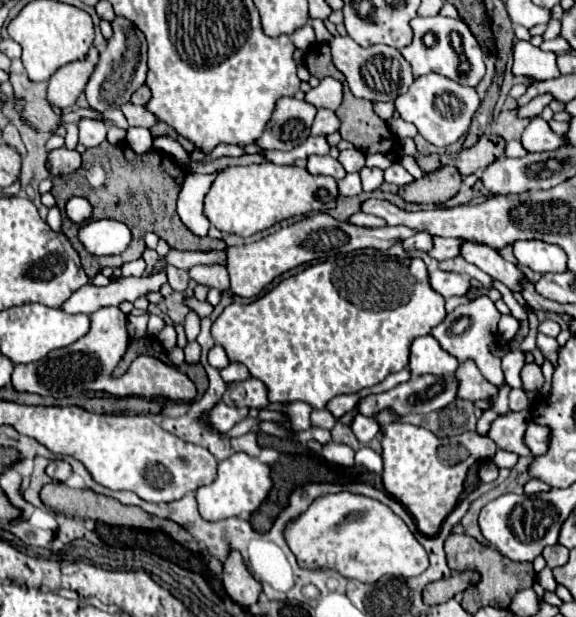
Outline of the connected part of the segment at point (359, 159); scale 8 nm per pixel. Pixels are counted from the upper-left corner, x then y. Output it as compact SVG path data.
M350 148L350 150L342 150L340 152L340 164L344 166L346 172L360 172L364 168L364 152Z

